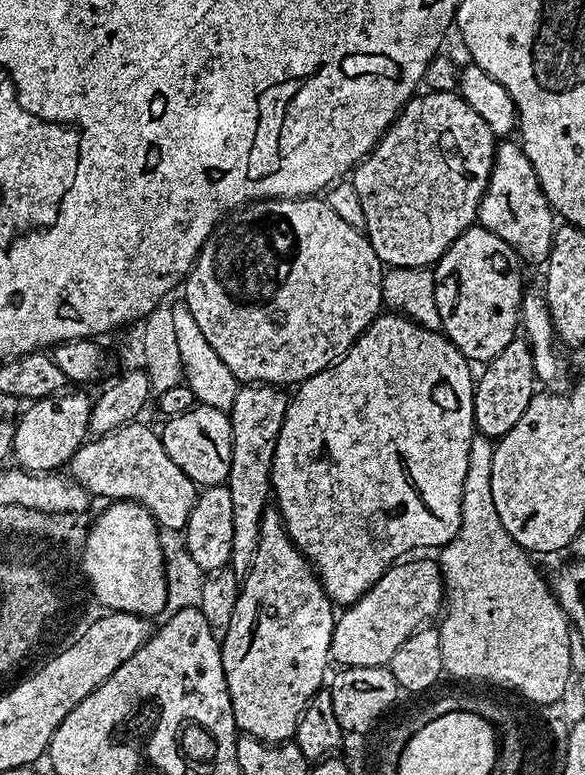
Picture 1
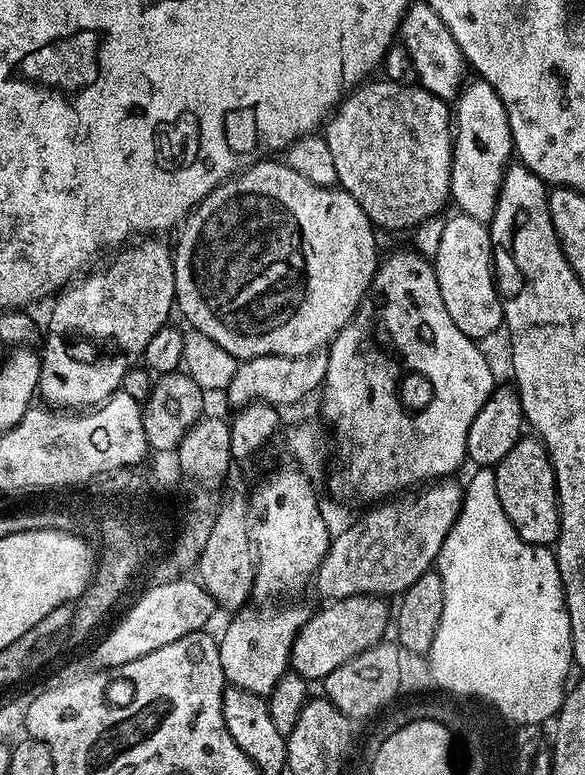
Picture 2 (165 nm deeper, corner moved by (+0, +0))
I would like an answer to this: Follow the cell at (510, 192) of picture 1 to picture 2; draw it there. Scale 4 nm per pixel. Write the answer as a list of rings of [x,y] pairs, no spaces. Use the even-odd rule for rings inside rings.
[[[479,78],[469,79],[454,101],[451,203],[456,203],[456,208],[470,218],[491,225],[492,215],[500,197],[504,171],[513,156],[510,122],[506,118],[506,106],[502,106],[502,98],[498,98],[490,82]]]

